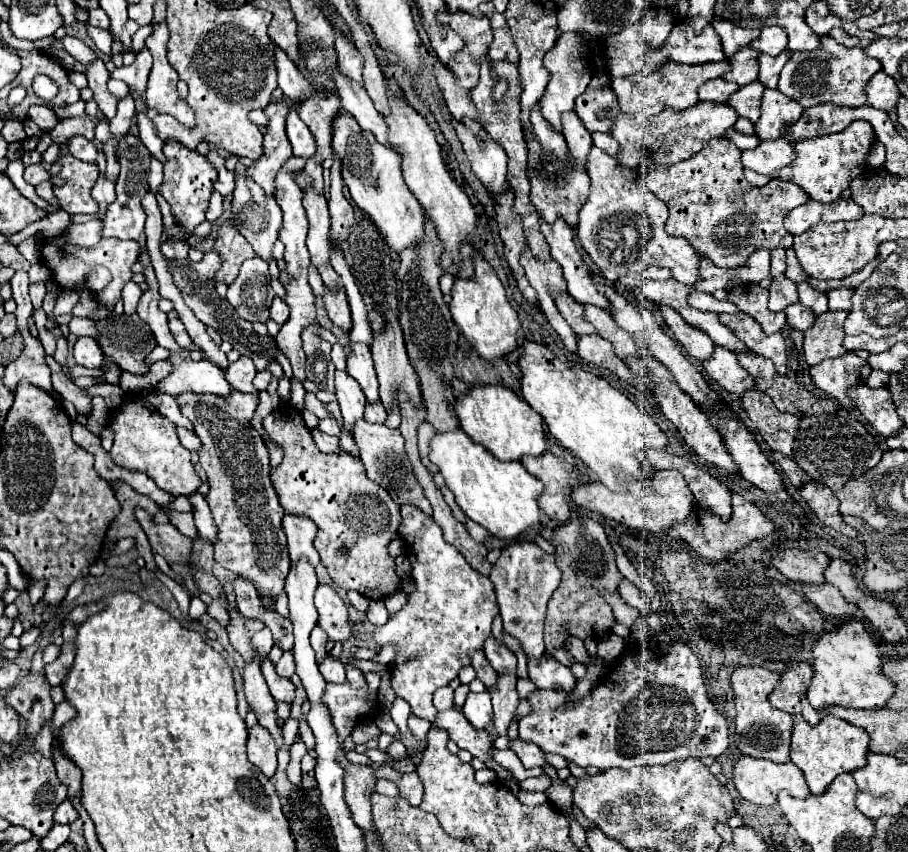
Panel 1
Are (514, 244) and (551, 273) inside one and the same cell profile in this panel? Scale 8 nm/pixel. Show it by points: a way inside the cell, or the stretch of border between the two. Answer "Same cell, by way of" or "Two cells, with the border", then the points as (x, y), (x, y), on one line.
Two cells, with the border (527, 248), (525, 248), (525, 251), (521, 254), (520, 263), (524, 268), (525, 276), (528, 278), (529, 284), (537, 291), (539, 308)

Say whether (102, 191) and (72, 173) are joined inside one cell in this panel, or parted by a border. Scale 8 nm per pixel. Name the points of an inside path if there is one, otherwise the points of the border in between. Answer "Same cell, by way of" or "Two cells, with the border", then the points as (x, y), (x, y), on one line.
Two cells, with the border (94, 215), (99, 210), (99, 206), (97, 206), (96, 201), (91, 196), (91, 190), (96, 184), (99, 175)

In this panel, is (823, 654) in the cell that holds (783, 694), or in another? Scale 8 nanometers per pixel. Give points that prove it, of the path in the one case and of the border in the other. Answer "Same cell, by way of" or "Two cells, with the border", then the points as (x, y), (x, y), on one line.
Two cells, with the border (812, 664), (815, 673), (814, 678), (812, 679), (812, 684), (808, 689), (807, 698), (809, 704), (814, 709), (816, 709), (817, 712), (822, 713)

